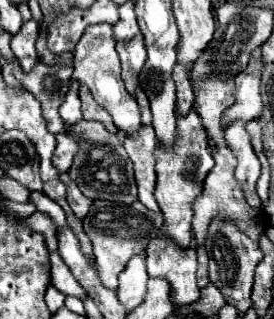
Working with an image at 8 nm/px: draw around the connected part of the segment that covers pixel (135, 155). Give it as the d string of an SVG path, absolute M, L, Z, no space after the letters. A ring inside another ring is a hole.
M143 126L135 138L125 138L125 150L135 166L135 182L139 190L139 202L147 206L151 212L159 212L159 206L153 198L155 186L155 148L157 138L153 126Z

